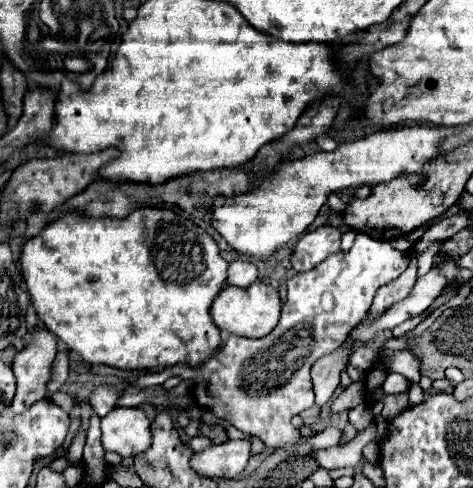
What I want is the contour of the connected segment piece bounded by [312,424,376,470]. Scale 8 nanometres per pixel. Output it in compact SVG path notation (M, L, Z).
M372 424L364 432L360 432L352 442L348 442L346 446L332 446L332 448L314 450L312 458L316 460L316 464L320 468L326 468L326 470L346 468L346 466L356 468L362 460L362 448L374 440L374 432L376 432L376 426Z

